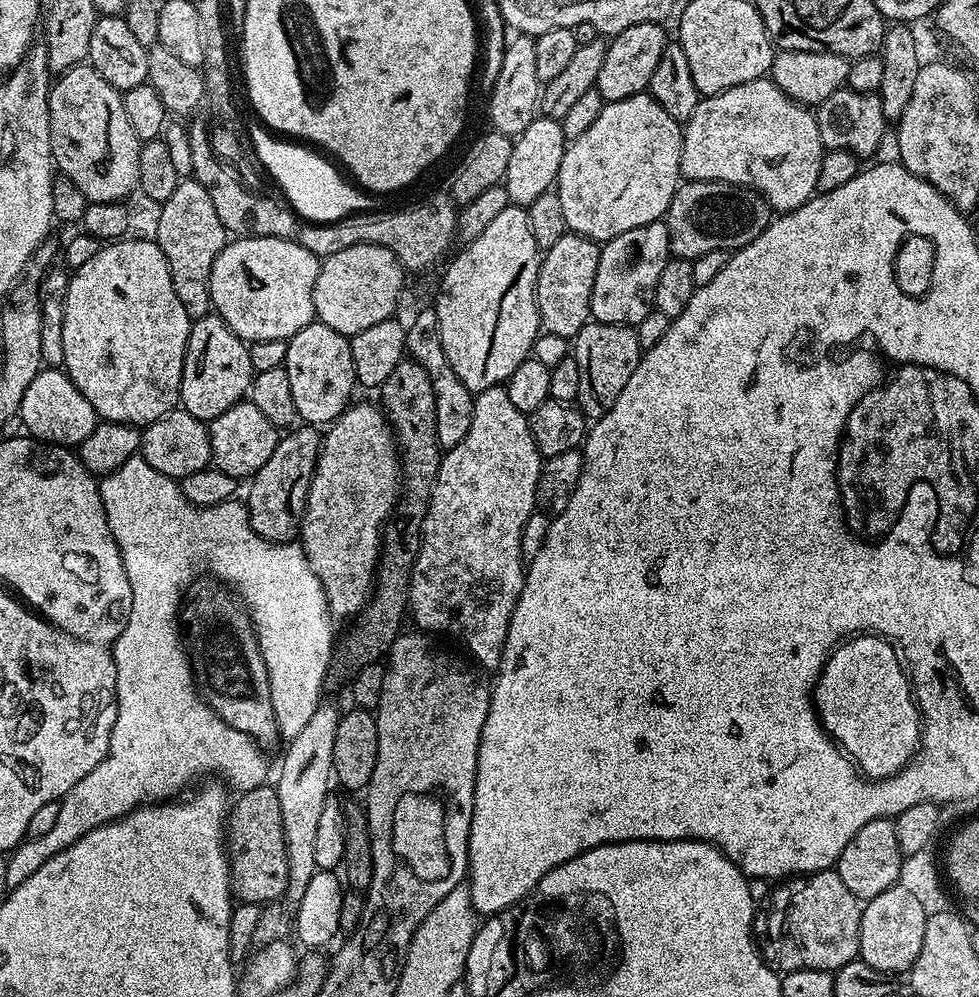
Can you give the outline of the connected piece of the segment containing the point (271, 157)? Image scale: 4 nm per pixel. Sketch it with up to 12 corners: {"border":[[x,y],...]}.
{"border":[[252,132],[255,159],[297,217],[330,224],[369,207],[311,147]]}

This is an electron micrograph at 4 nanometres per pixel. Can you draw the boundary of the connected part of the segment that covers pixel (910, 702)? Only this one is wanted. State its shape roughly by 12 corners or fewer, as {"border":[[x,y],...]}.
{"border":[[875,634],[836,645],[816,715],[869,780],[903,772],[922,717]]}

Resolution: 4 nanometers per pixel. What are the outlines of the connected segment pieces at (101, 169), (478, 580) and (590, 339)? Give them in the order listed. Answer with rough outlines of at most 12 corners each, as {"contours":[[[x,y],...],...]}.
{"contours":[[[85,62],[48,90],[55,167],[89,202],[137,191],[141,140]],[[507,387],[441,455],[408,612],[494,670],[540,451]],[[589,322],[574,337],[575,403],[595,422],[642,349],[635,327]]]}

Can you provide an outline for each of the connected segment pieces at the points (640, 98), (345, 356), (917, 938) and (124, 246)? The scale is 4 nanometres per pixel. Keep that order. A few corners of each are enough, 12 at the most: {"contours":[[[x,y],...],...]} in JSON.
{"contours":[[[648,92],[607,101],[562,154],[567,231],[664,220],[684,130]],[[314,320],[288,341],[296,414],[327,425],[356,388],[350,340]],[[900,883],[863,905],[859,959],[911,973],[928,918]],[[155,239],[71,273],[63,371],[97,417],[180,402],[192,321]]]}

